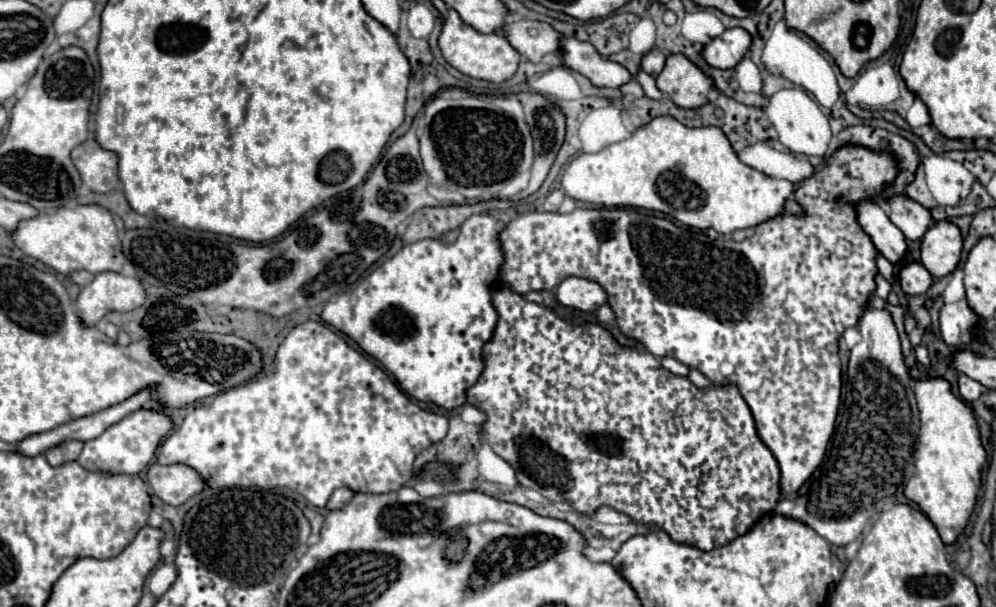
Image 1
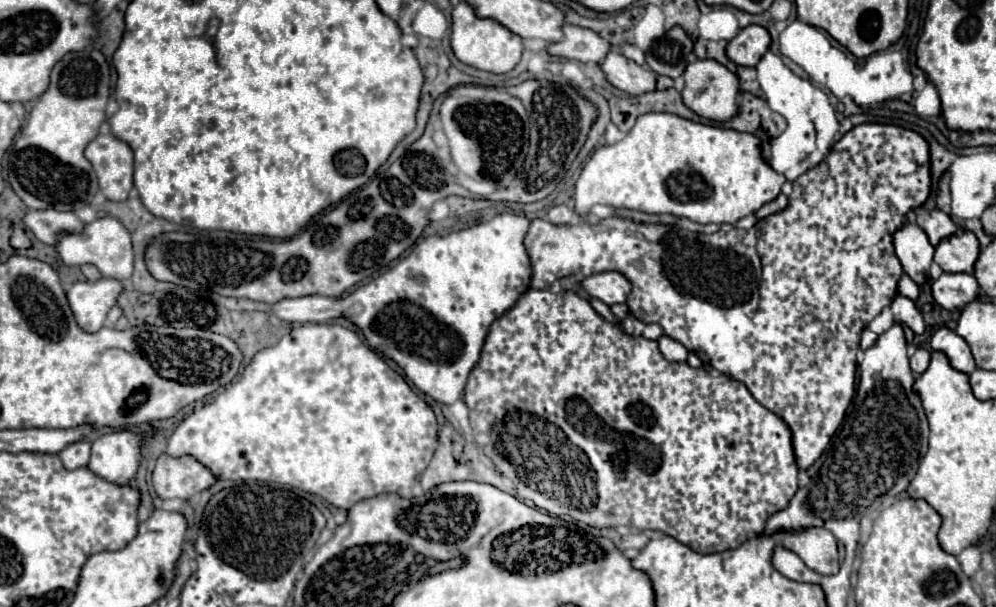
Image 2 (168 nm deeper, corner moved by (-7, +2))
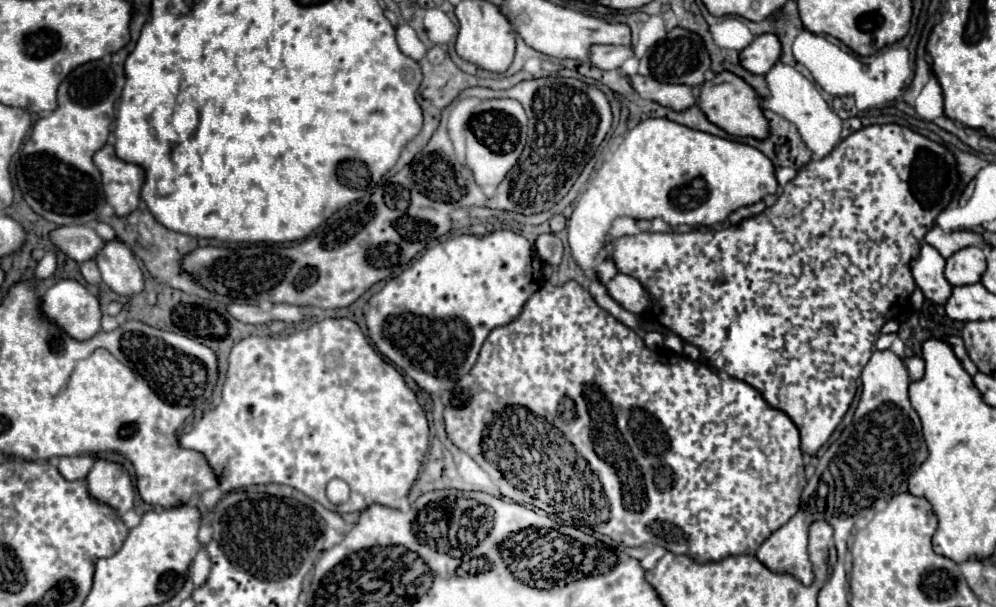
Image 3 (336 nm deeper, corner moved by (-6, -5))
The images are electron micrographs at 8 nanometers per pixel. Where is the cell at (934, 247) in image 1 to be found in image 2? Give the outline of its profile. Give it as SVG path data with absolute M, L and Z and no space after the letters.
M959 231L939 241L935 263L947 273L971 273L979 255L979 241L971 231Z

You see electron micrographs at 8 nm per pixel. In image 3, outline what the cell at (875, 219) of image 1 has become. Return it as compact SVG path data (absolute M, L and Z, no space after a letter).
M922 244L920 256L912 260L912 274L918 288L934 304L946 304L952 294L952 284L944 278L946 260L930 244Z

